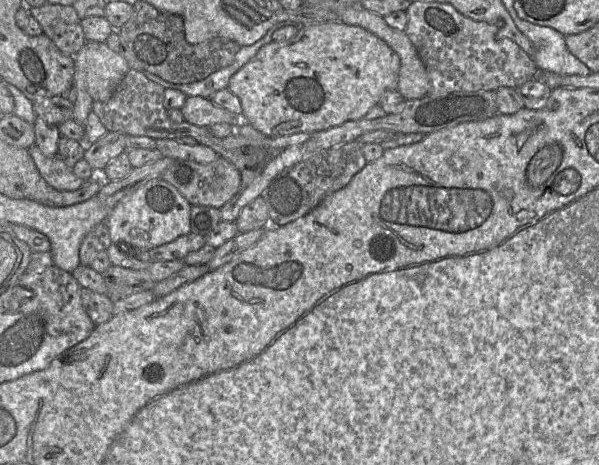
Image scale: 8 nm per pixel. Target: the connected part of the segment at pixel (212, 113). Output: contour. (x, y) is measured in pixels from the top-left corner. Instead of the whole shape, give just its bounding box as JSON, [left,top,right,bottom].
[180,96,243,127]

